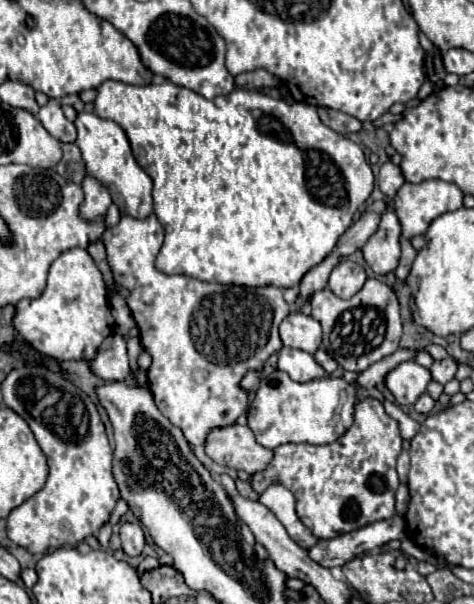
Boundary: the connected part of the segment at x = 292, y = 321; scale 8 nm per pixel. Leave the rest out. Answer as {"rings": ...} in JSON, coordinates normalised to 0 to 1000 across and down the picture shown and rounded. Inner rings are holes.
{"rings":[[[635,515],[610,518],[601,531],[589,538],[593,565],[601,575],[635,578],[648,584],[665,584],[677,571],[677,538],[656,522],[639,522]]]}

